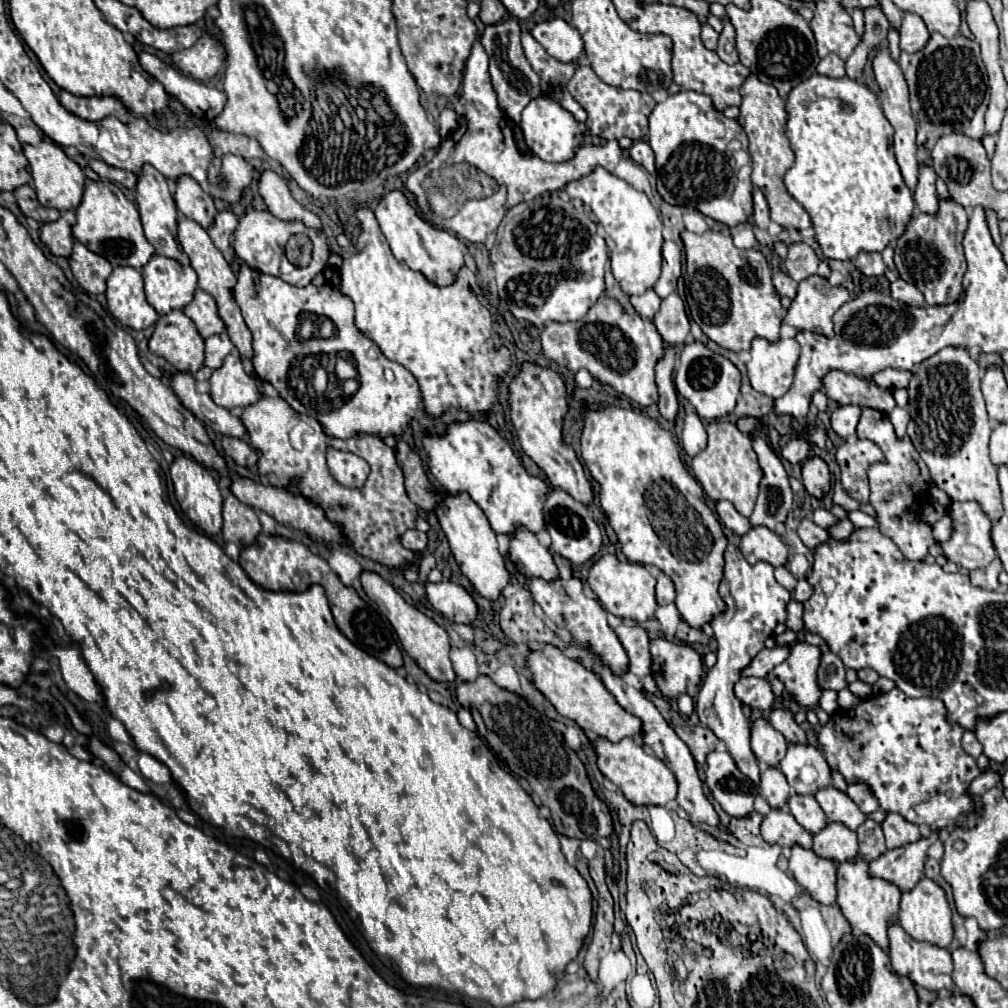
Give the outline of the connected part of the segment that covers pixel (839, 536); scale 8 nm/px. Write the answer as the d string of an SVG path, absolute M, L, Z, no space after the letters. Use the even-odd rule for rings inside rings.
M837 521L833 525L827 527L827 533L831 539L835 541L847 541L849 535L851 535L851 523L845 523L845 521Z

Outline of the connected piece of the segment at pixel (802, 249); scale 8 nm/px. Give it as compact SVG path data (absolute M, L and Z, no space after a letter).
M795 243L795 245L789 247L785 267L787 267L789 277L795 279L797 283L811 277L811 275L821 275L821 277L829 279L829 273L831 273L827 263L821 261L815 255L815 251L811 247L807 247L805 243Z

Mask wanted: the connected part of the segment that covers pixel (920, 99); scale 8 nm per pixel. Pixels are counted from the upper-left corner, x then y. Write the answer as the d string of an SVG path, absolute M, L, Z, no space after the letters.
M933 33L921 53L901 53L899 67L909 87L909 103L917 127L919 155L931 151L945 133L963 133L971 139L983 137L983 117L989 105L989 85L979 45L963 35L945 39Z

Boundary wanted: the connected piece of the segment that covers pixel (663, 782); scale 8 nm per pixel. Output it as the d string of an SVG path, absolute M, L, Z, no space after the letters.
M597 737L591 741L595 755L597 755L597 767L599 771L615 783L625 799L629 799L635 805L665 805L667 801L673 801L677 797L677 779L673 777L671 769L659 759L653 757L641 743L635 743L635 739L625 737L619 743L611 743L603 737Z

